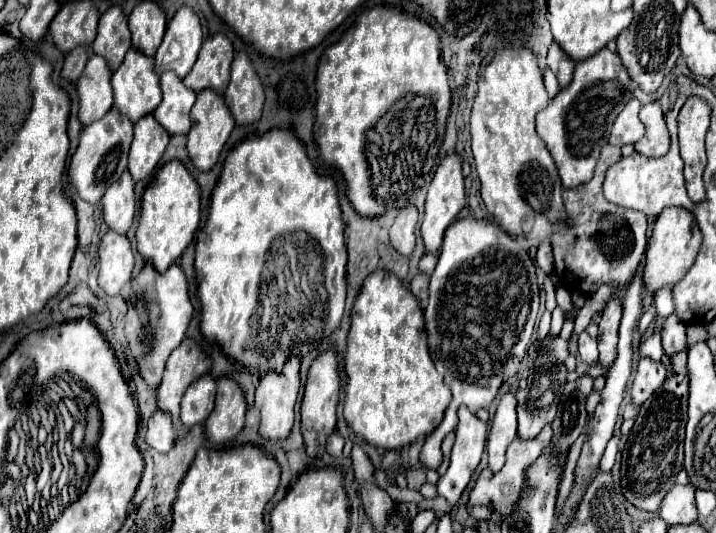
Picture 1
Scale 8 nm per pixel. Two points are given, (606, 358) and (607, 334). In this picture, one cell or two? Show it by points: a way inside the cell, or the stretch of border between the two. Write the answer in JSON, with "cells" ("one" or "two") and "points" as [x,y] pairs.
{"cells":"one","points":[[609,346]]}

